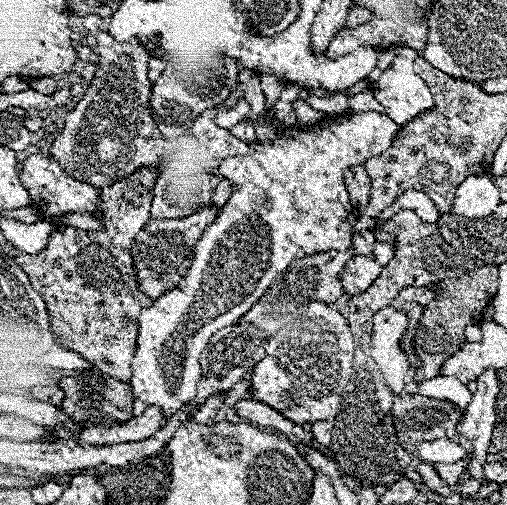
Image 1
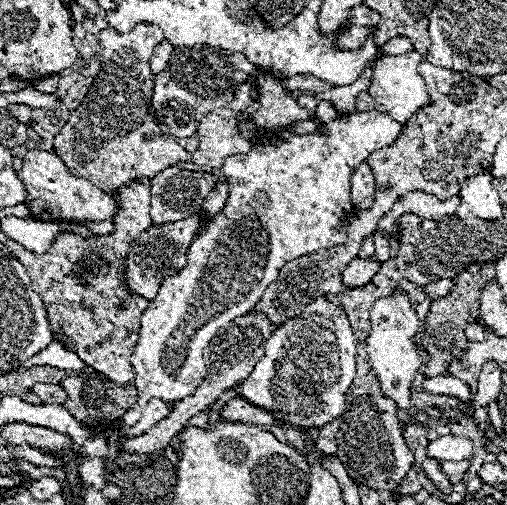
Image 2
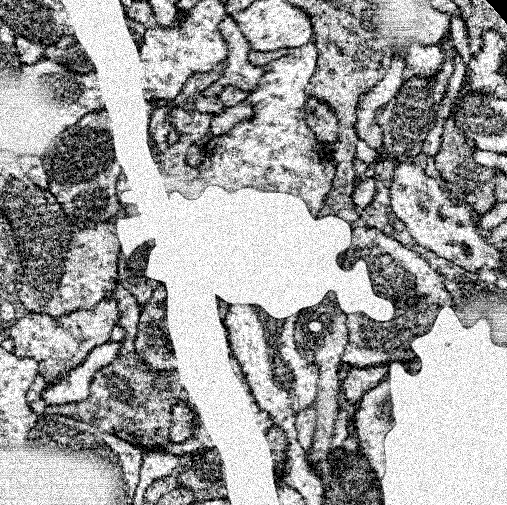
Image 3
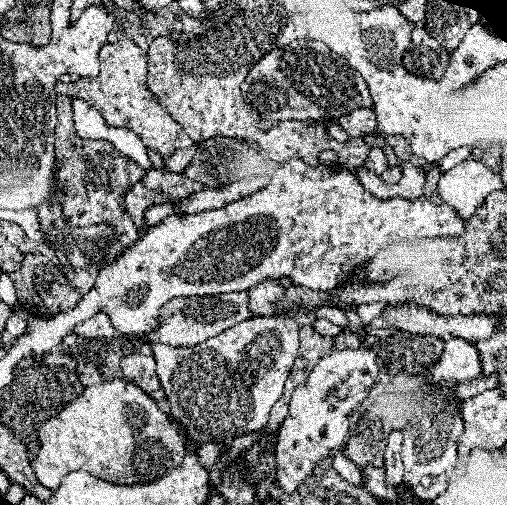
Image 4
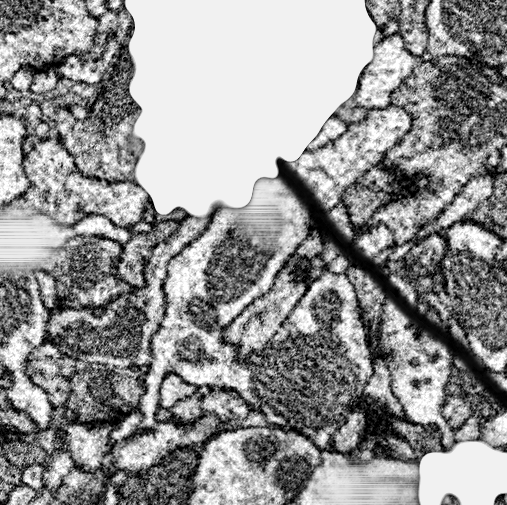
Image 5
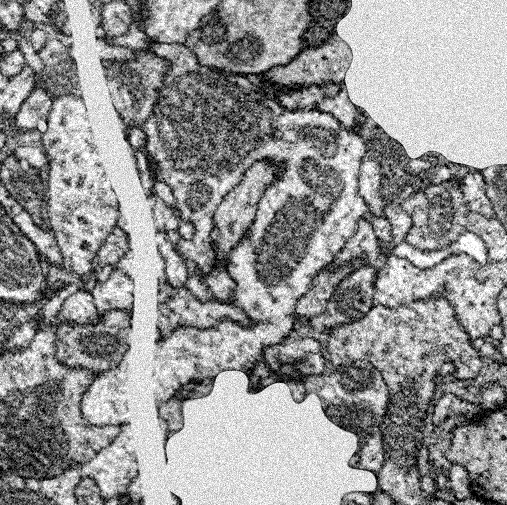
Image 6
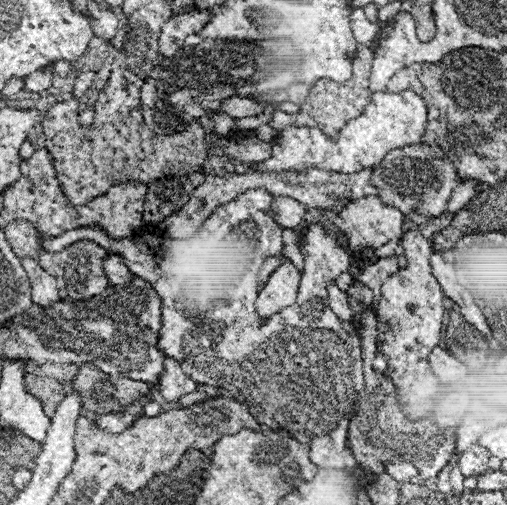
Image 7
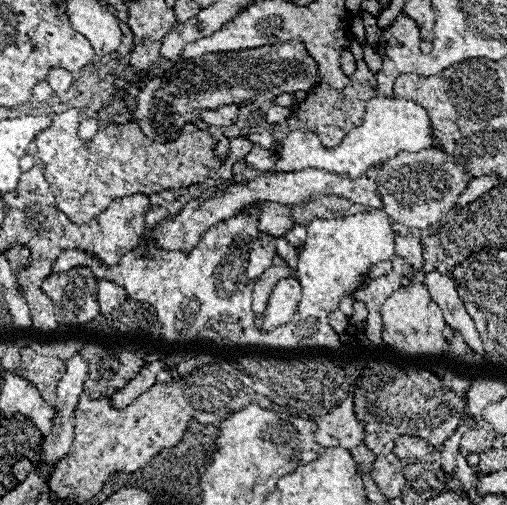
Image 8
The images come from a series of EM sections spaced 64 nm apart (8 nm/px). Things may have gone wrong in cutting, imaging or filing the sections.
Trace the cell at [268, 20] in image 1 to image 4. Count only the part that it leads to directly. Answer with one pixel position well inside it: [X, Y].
[425, 58]

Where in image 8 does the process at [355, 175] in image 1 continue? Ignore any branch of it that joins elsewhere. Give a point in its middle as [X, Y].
[416, 189]

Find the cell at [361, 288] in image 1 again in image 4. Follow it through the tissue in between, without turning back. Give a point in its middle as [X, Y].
[324, 327]

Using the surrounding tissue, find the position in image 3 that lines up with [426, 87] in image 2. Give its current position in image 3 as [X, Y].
[304, 5]

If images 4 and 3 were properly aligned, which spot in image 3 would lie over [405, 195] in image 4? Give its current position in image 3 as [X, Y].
[259, 85]

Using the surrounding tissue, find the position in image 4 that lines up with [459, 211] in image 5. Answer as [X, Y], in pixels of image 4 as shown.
[459, 331]

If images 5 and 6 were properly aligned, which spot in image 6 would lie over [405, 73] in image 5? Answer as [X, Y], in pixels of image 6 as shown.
[96, 454]

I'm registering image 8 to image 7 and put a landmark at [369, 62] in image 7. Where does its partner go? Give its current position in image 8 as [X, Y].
[368, 72]

